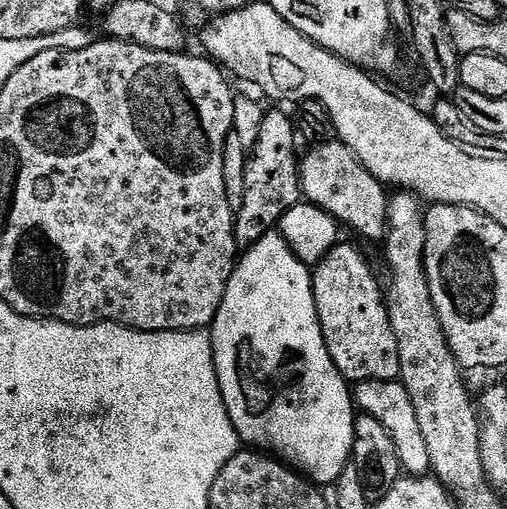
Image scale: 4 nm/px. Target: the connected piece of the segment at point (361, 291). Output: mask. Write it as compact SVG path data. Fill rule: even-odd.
M336 244L314 267L311 287L317 304L319 323L325 336L325 344L329 348L329 356L333 364L337 364L337 368L348 383L396 381L399 378L397 336L393 336L393 328L389 324L387 303L380 279L379 282L375 279L375 274L371 271L371 266L362 252L355 246Z

